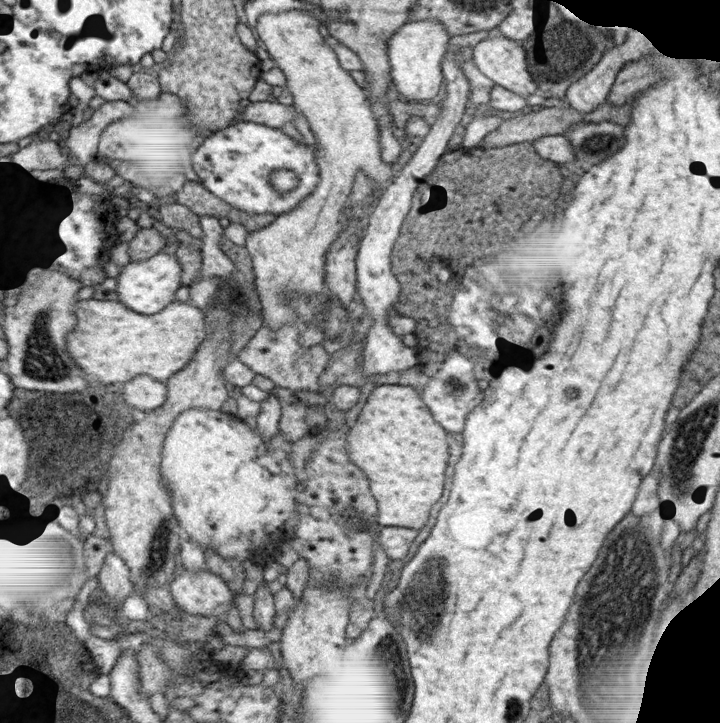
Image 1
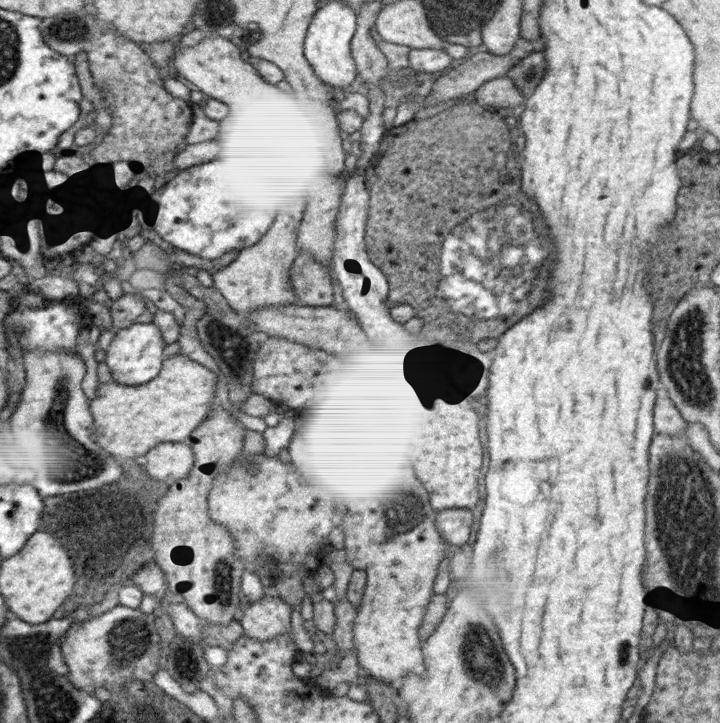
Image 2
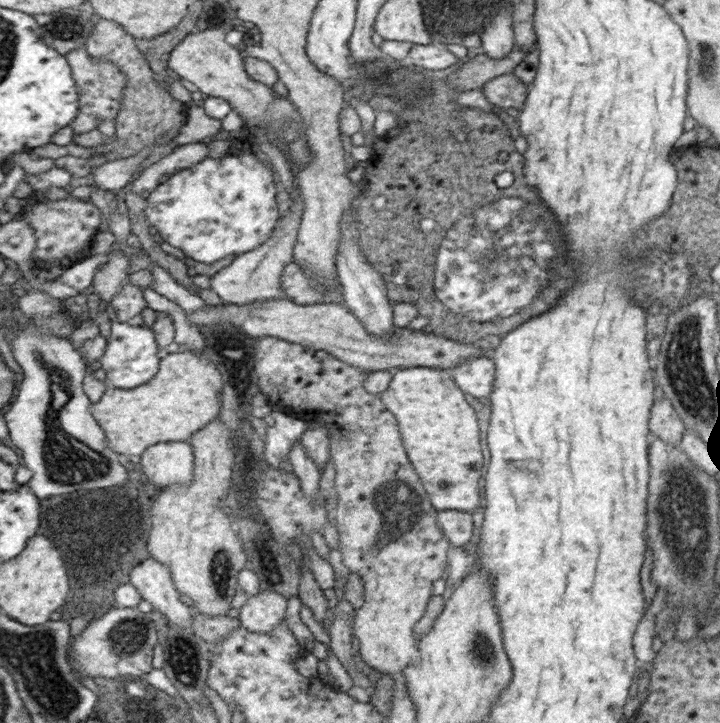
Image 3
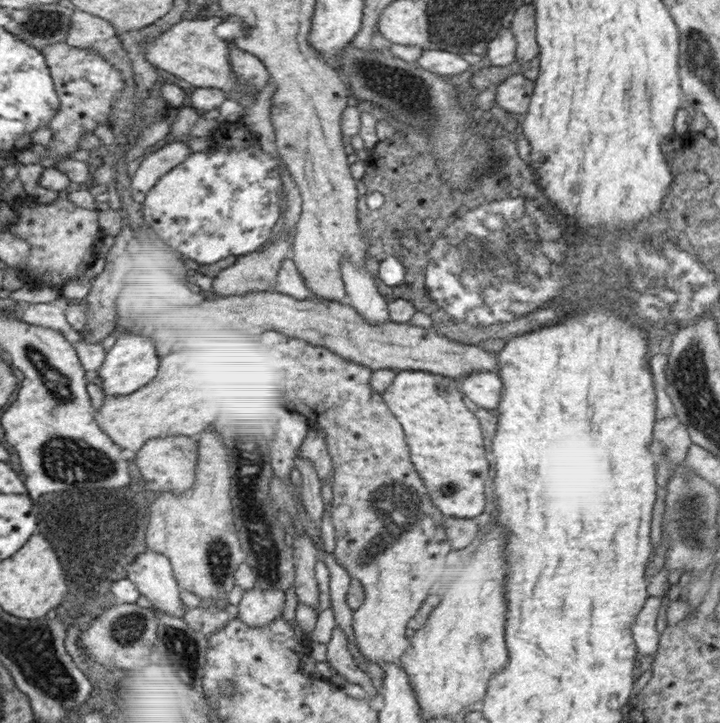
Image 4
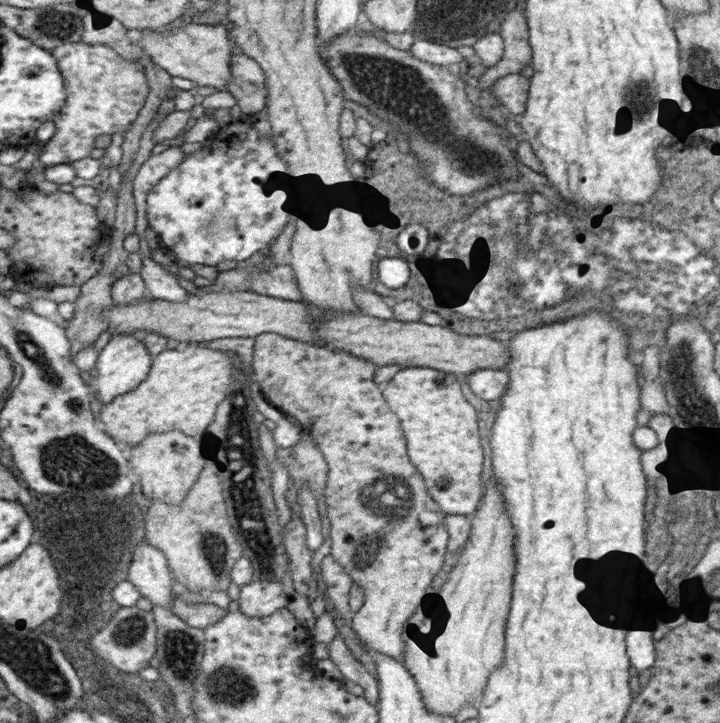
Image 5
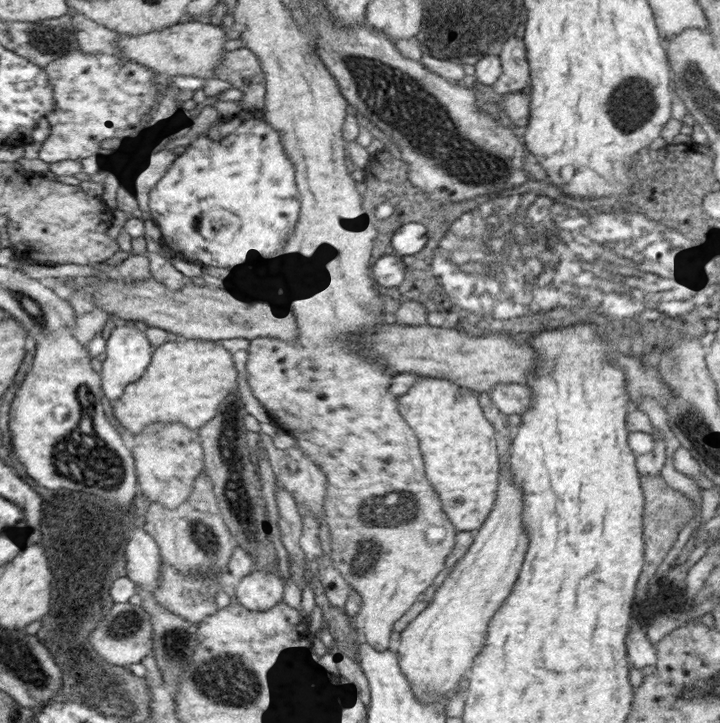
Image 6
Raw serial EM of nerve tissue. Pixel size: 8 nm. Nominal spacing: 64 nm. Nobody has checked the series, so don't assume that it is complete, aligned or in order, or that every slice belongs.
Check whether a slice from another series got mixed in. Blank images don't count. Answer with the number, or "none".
none

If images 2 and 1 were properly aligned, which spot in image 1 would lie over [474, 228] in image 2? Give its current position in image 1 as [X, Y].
[495, 263]

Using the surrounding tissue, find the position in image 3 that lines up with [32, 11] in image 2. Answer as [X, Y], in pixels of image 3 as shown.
[32, 11]

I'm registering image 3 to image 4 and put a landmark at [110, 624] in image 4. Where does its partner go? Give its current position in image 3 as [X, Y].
[110, 630]

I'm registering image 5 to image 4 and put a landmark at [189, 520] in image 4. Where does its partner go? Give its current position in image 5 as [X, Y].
[188, 522]

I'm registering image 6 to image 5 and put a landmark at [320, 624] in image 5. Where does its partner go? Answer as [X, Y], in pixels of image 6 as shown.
[319, 623]

